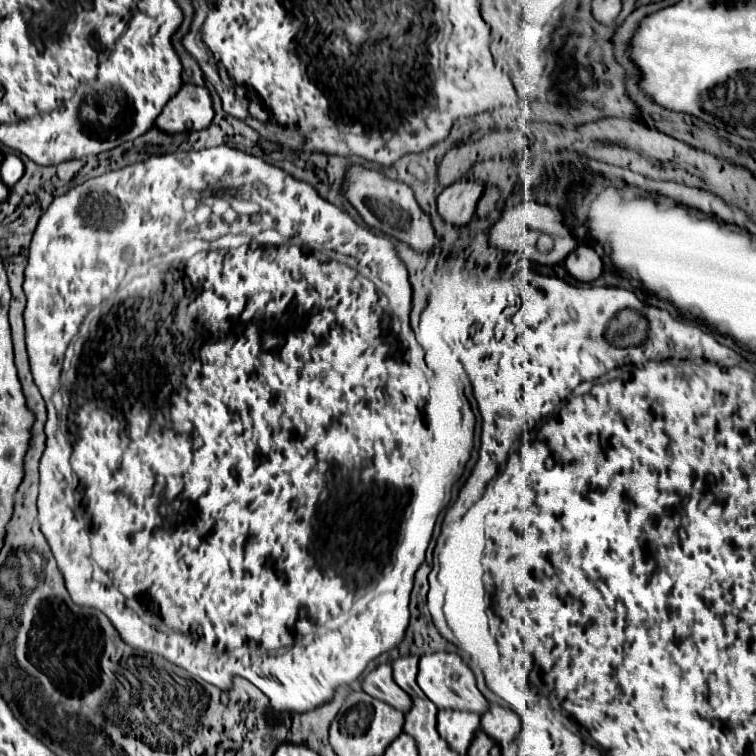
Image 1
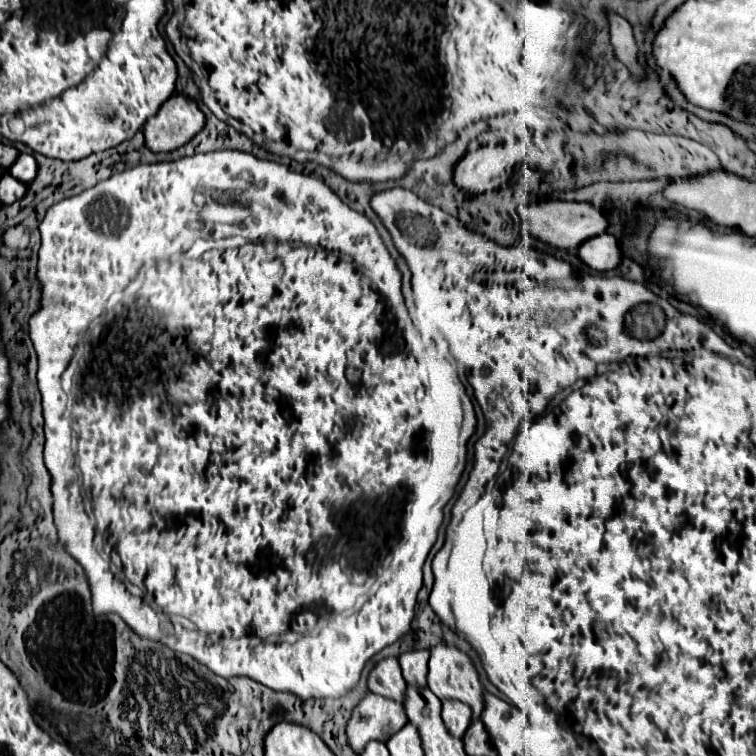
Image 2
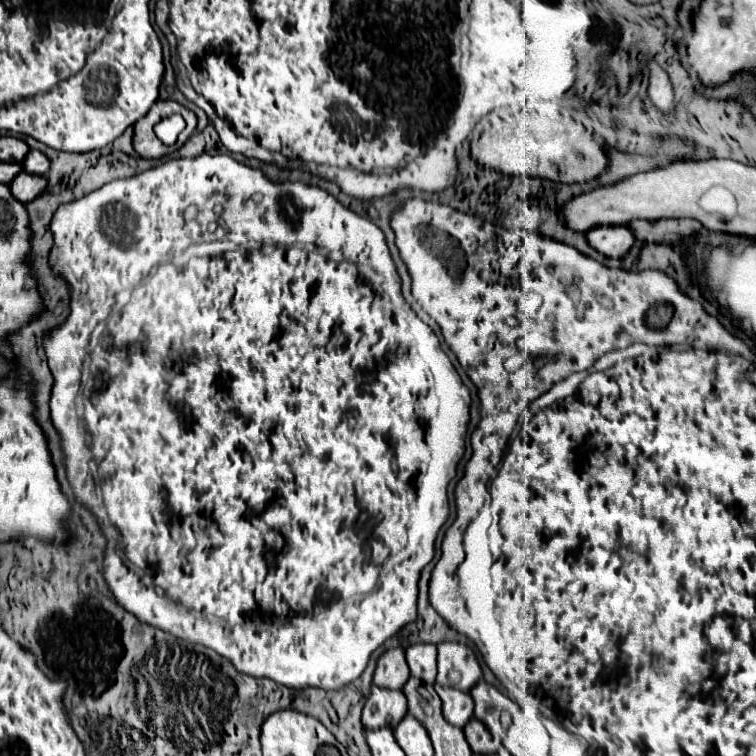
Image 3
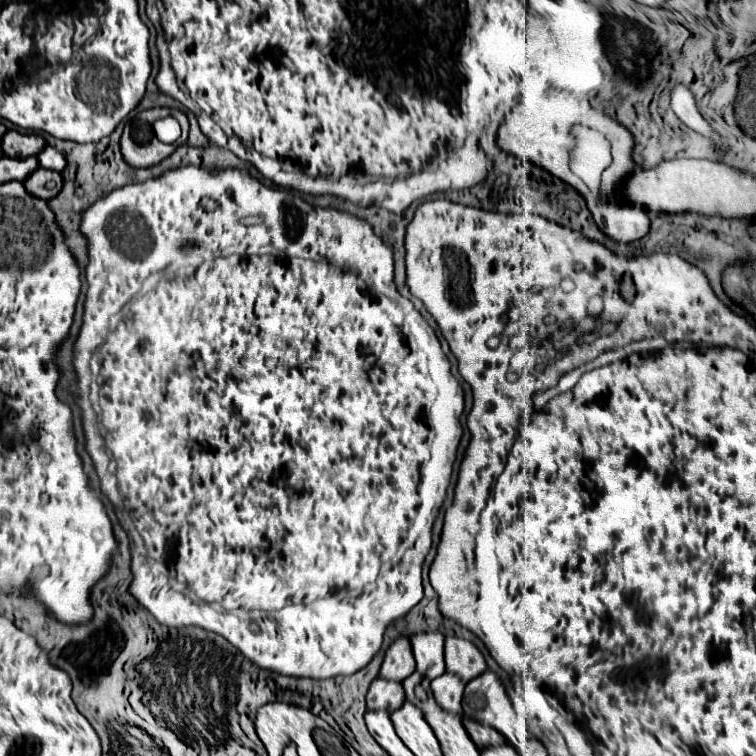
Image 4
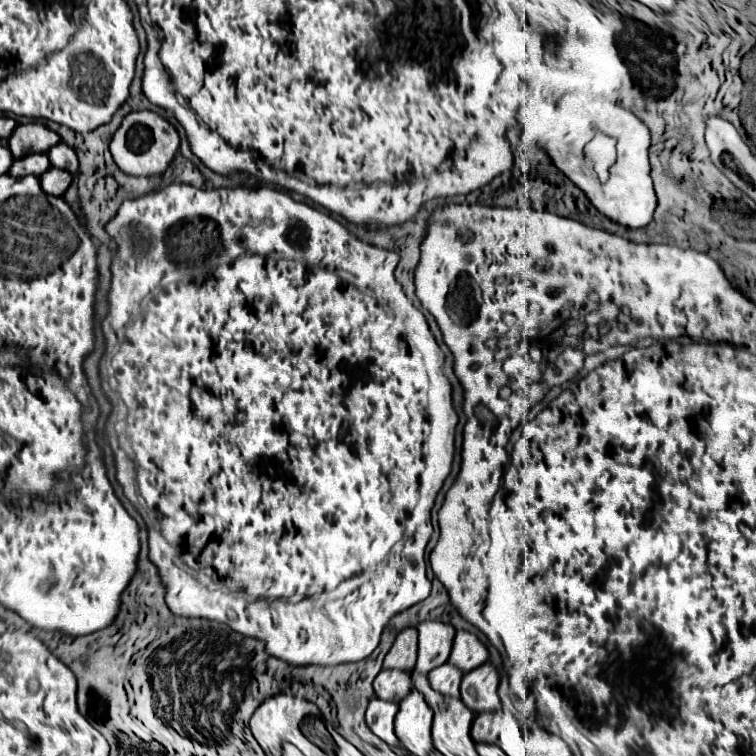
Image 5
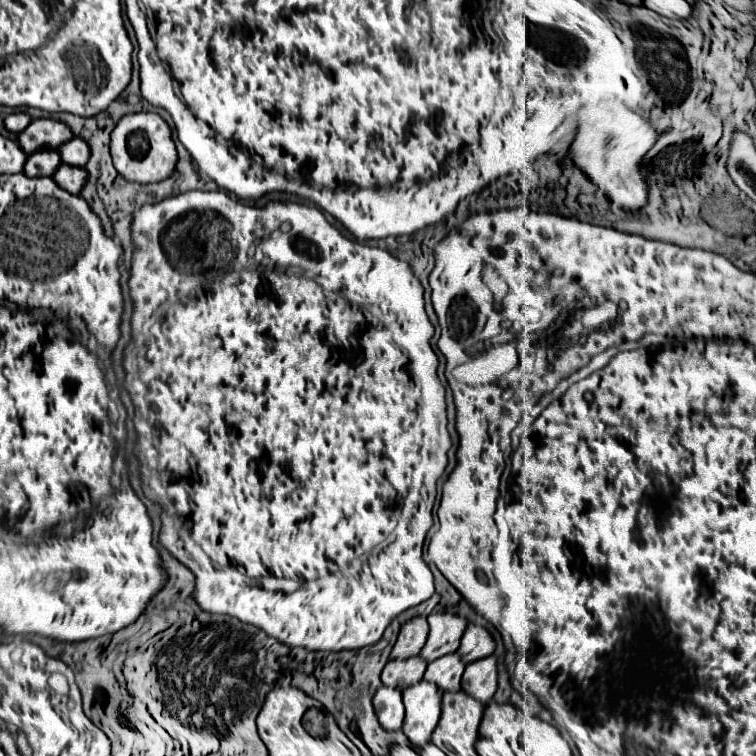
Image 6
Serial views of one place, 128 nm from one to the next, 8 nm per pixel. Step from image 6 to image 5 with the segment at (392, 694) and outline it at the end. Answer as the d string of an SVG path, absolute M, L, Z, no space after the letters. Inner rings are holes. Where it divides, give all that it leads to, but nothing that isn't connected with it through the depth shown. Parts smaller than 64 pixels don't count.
M376 698L370 700L370 706L366 710L368 728L390 746L400 746L400 740L396 738L394 728L392 728L396 712L398 712L398 704L376 700Z

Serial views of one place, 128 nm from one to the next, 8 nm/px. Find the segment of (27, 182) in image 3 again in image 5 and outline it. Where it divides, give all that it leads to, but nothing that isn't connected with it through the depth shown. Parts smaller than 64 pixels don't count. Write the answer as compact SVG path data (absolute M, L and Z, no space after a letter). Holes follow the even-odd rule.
M48 168L42 176L40 176L40 186L46 194L52 194L52 196L62 196L68 186L72 182L72 174L70 172L64 172L60 168Z

